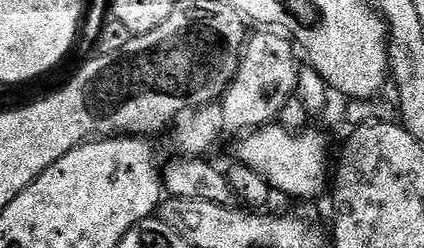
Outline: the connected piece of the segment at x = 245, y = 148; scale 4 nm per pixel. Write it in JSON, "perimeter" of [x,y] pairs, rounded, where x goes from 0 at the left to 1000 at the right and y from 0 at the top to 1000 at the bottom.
{"perimeter":[[[658,504],[608,512],[601,528],[583,532],[564,565],[557,593],[554,653],[575,657],[599,698],[616,706],[623,726],[642,750],[644,774],[682,786],[689,802],[736,802],[743,786],[767,782],[778,738],[778,657],[774,673],[774,560],[755,528],[719,520],[705,536],[679,528]]]}

